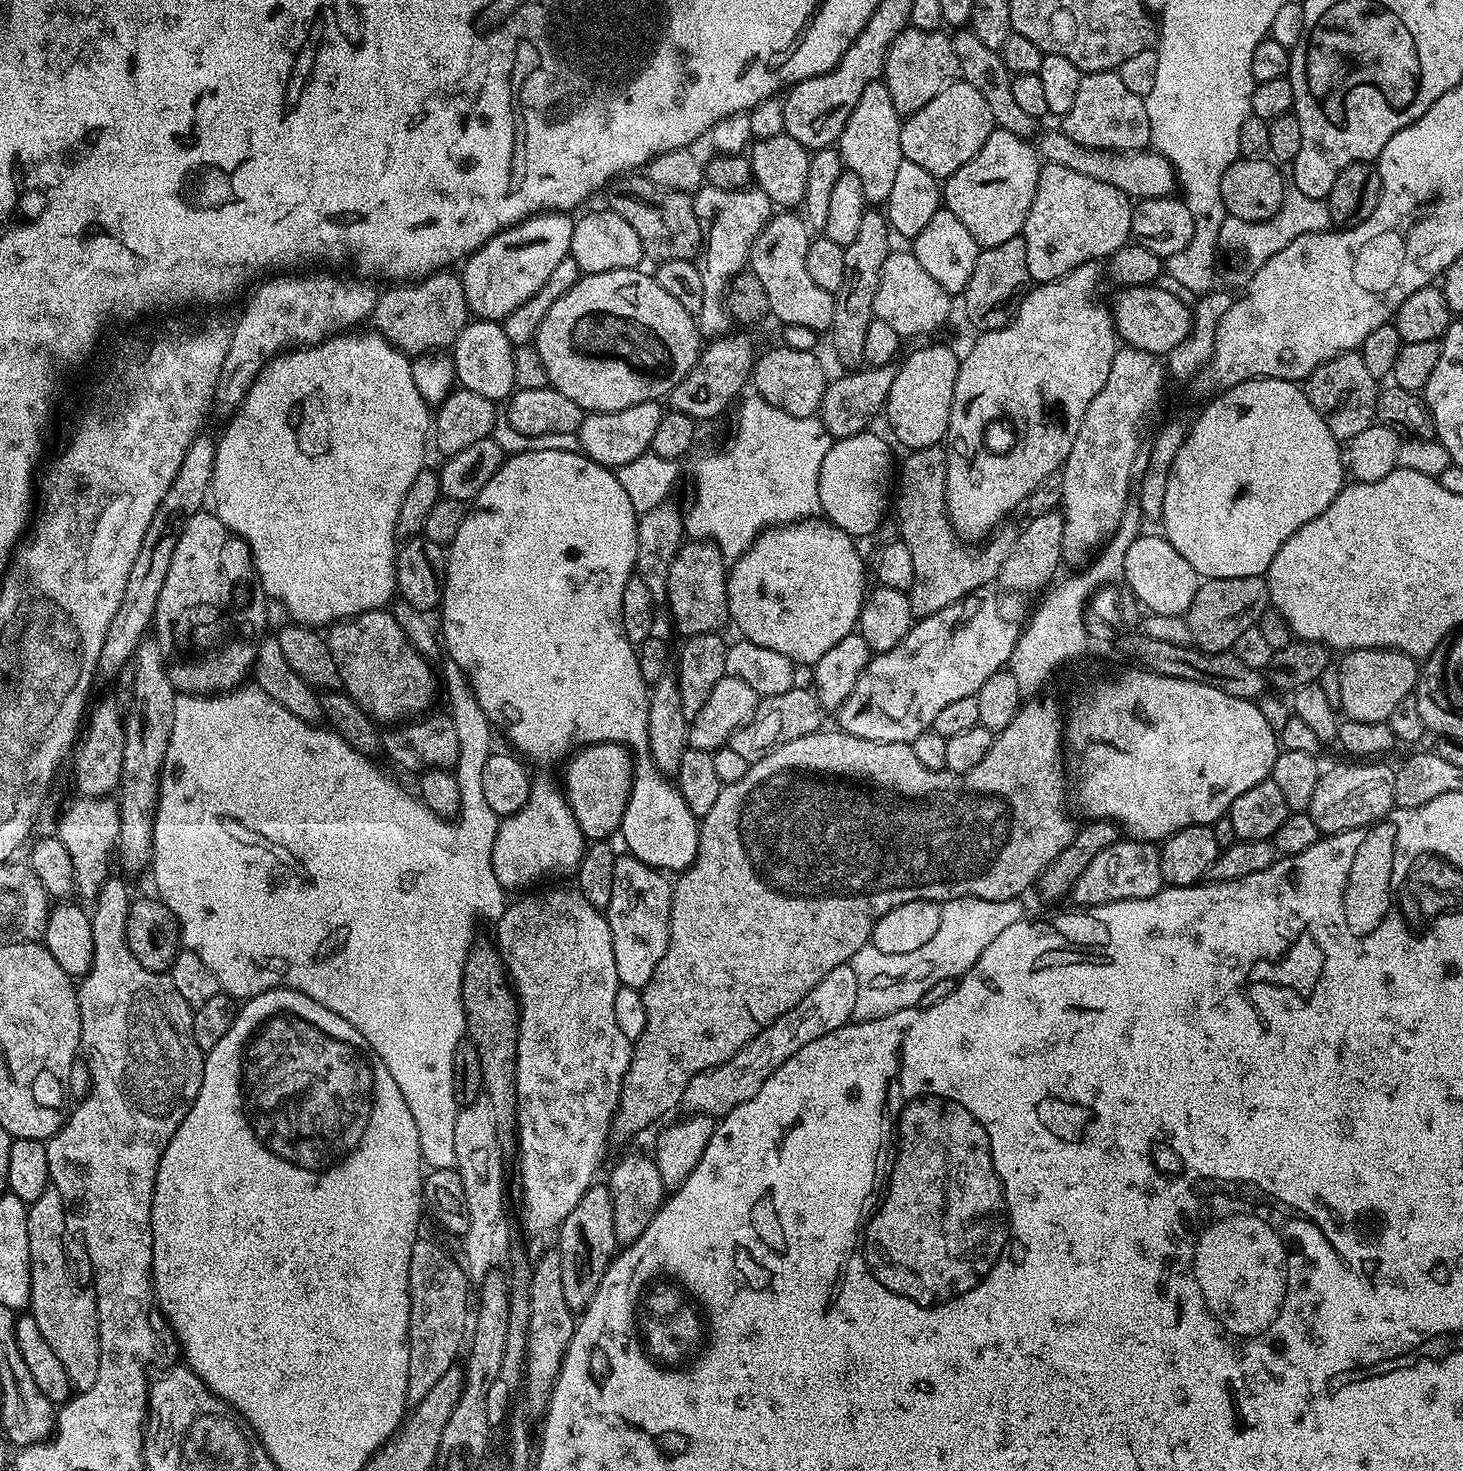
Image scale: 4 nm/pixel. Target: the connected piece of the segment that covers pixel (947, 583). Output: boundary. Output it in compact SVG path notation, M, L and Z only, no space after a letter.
M935 444L929 448L909 451L907 455L904 465L898 468L894 518L900 523L899 540L906 546L906 550L910 550L910 559L914 562L914 582L907 594L912 615L919 618L938 614L938 610L958 602L979 588L991 585L999 577L1002 562L1006 562L1006 554L1010 554L1014 546L1017 529L1001 527L983 546L969 546L948 517L947 451L940 444Z

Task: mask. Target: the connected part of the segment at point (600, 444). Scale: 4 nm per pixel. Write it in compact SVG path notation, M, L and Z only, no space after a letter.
M655 400L638 402L638 406L626 406L617 412L590 412L580 424L578 444L584 455L604 468L617 469L634 462L634 458L650 452L654 442L654 429L662 422L663 407Z

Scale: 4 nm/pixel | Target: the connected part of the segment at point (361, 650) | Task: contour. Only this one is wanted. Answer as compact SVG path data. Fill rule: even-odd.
M391 611L363 612L343 622L333 623L327 629L326 639L330 654L334 654L334 666L338 666L343 691L354 698L354 702L358 702L358 706L362 706L362 710L366 710L366 714L373 720L385 720L385 725L392 726L419 717L433 707L431 704L436 700L437 673L436 676L432 673L433 665L414 648Z

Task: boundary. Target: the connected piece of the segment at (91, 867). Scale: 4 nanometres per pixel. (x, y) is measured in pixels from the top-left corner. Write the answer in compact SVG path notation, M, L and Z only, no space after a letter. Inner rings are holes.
M80 796L60 816L60 825L57 826L55 835L62 842L70 854L72 867L72 886L75 895L81 901L95 901L110 875L108 859L113 859L114 849L120 838L120 809L117 801L102 796Z

